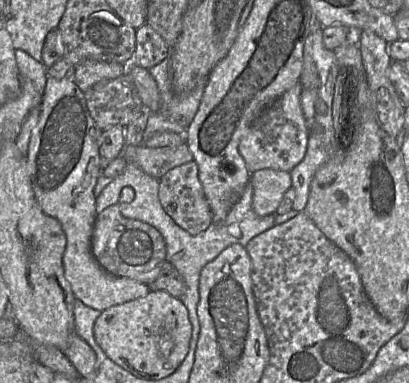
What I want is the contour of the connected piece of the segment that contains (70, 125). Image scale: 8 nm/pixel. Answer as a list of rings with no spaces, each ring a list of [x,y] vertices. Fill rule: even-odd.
[[[47,77],[41,114],[27,151],[27,169],[33,192],[42,211],[55,218],[66,236],[63,268],[76,299],[104,311],[110,307],[146,296],[148,285],[103,270],[91,253],[91,237],[97,217],[94,187],[102,175],[99,146],[100,128],[87,108],[85,93],[72,79]]]

